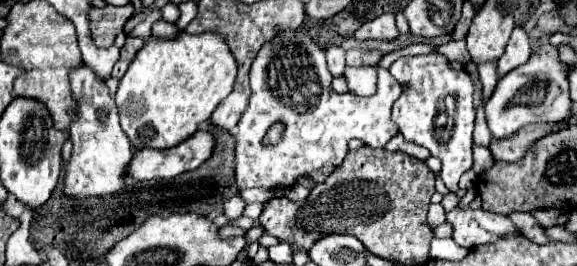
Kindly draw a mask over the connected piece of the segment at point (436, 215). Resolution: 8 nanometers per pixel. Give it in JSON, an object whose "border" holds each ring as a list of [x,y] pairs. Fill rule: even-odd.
{"border":[[[430,204],[430,210],[428,210],[428,224],[432,228],[436,228],[438,224],[442,224],[446,220],[446,212],[442,208],[442,204]]]}

